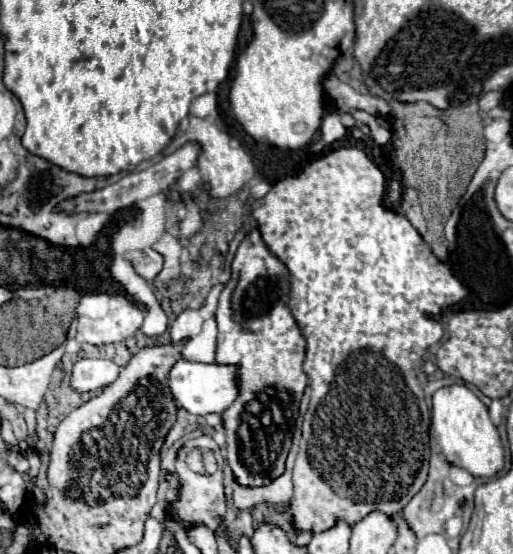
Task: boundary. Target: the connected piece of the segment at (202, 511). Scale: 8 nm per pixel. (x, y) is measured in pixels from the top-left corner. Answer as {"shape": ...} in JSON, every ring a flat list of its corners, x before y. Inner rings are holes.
{"shape":[[181,451,177,461,175,461,175,475,179,477,179,497,175,501,171,501,171,505,165,505,165,511,167,509,175,509,175,517,183,521,183,527,189,527,189,525,195,525,195,523,203,523,207,525,209,529,217,529,225,517,225,493,223,493,223,459,219,455,219,451,215,451,215,457,217,457,217,465,219,469,211,475,201,475,201,473,195,473,189,469,187,465,187,453]]}

